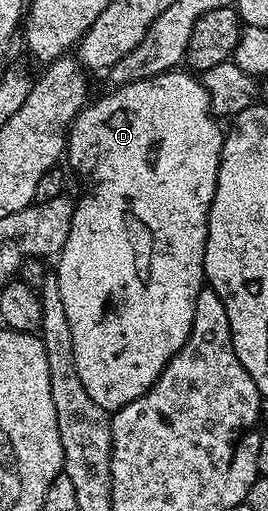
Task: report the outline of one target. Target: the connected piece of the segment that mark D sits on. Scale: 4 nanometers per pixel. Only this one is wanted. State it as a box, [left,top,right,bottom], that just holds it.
[53,69,225,412]

